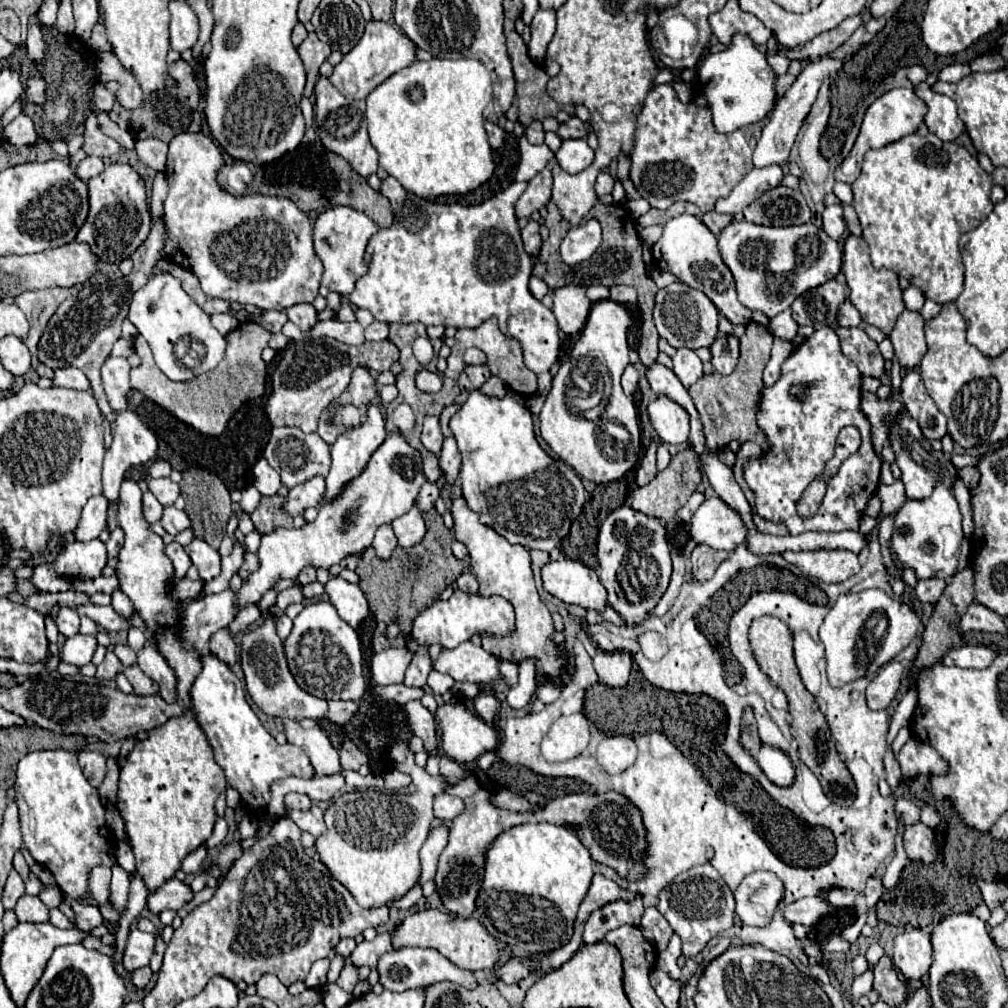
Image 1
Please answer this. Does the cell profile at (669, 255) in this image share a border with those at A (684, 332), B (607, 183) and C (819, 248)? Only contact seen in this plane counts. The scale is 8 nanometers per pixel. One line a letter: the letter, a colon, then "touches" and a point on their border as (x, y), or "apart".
A: touches (703, 294)
B: apart
C: touches (732, 276)

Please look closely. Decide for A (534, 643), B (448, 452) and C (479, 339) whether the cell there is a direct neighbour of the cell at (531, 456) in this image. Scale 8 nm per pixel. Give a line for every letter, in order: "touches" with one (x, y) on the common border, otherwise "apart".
A: touches (490, 526)
B: touches (460, 456)
C: touches (516, 392)

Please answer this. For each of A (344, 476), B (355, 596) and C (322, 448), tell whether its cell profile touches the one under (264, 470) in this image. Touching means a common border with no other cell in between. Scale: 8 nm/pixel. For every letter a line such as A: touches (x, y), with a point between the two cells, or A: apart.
A: apart
B: apart
C: touches (274, 469)

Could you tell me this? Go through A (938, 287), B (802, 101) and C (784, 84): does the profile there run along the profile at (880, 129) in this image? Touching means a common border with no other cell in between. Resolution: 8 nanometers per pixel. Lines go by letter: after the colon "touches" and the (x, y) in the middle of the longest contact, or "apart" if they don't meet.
A: touches (878, 148)
B: apart
C: apart

